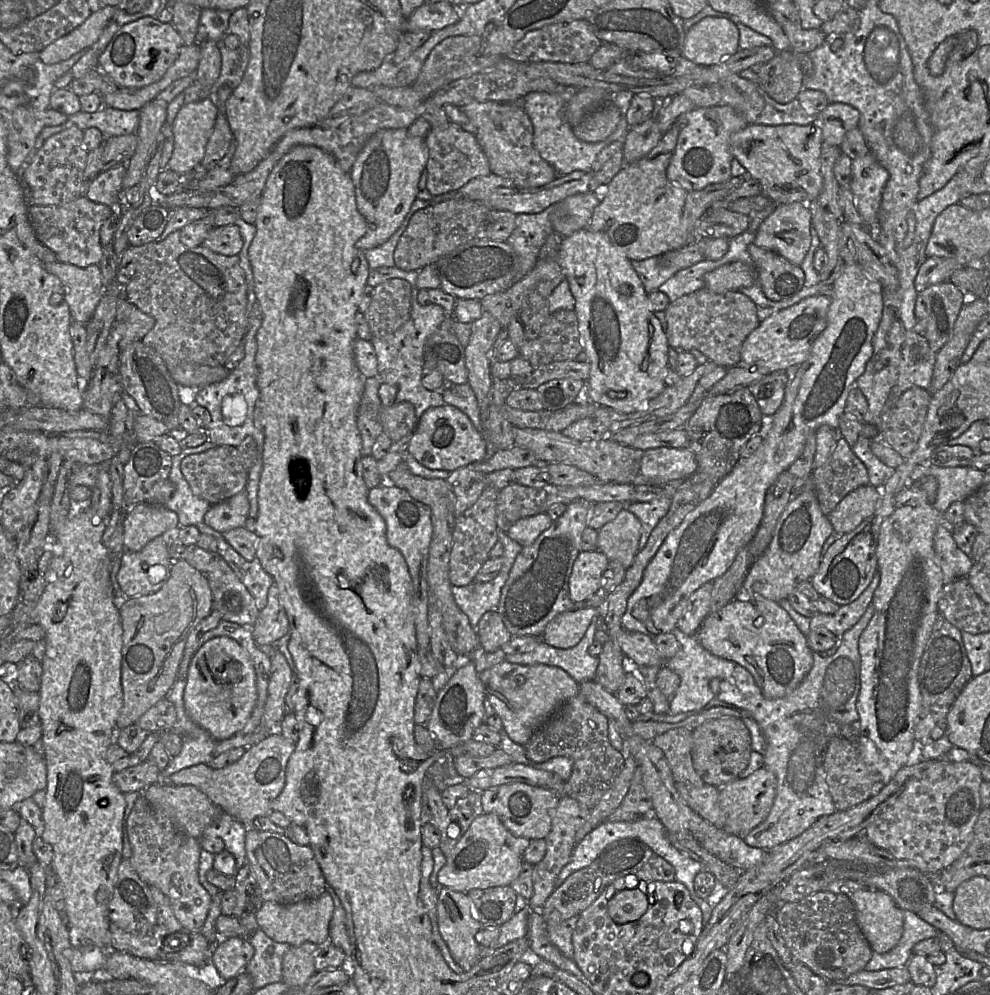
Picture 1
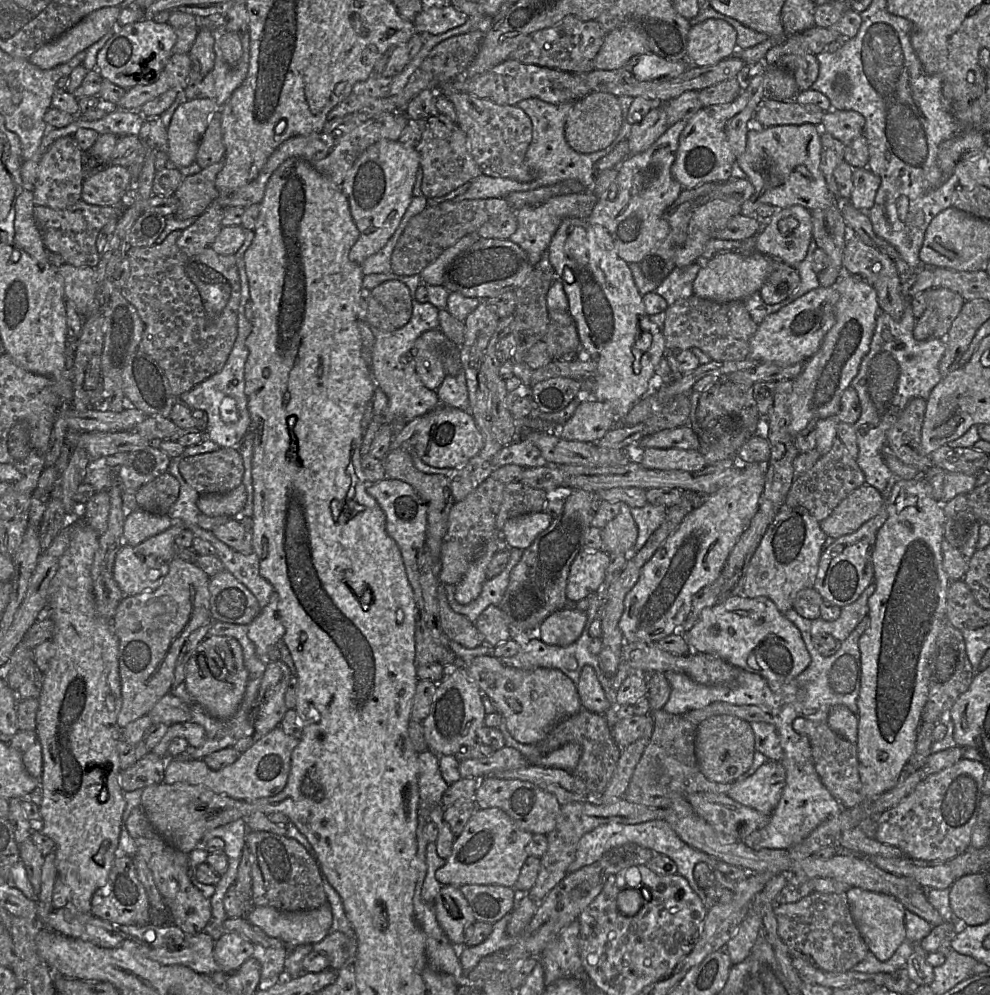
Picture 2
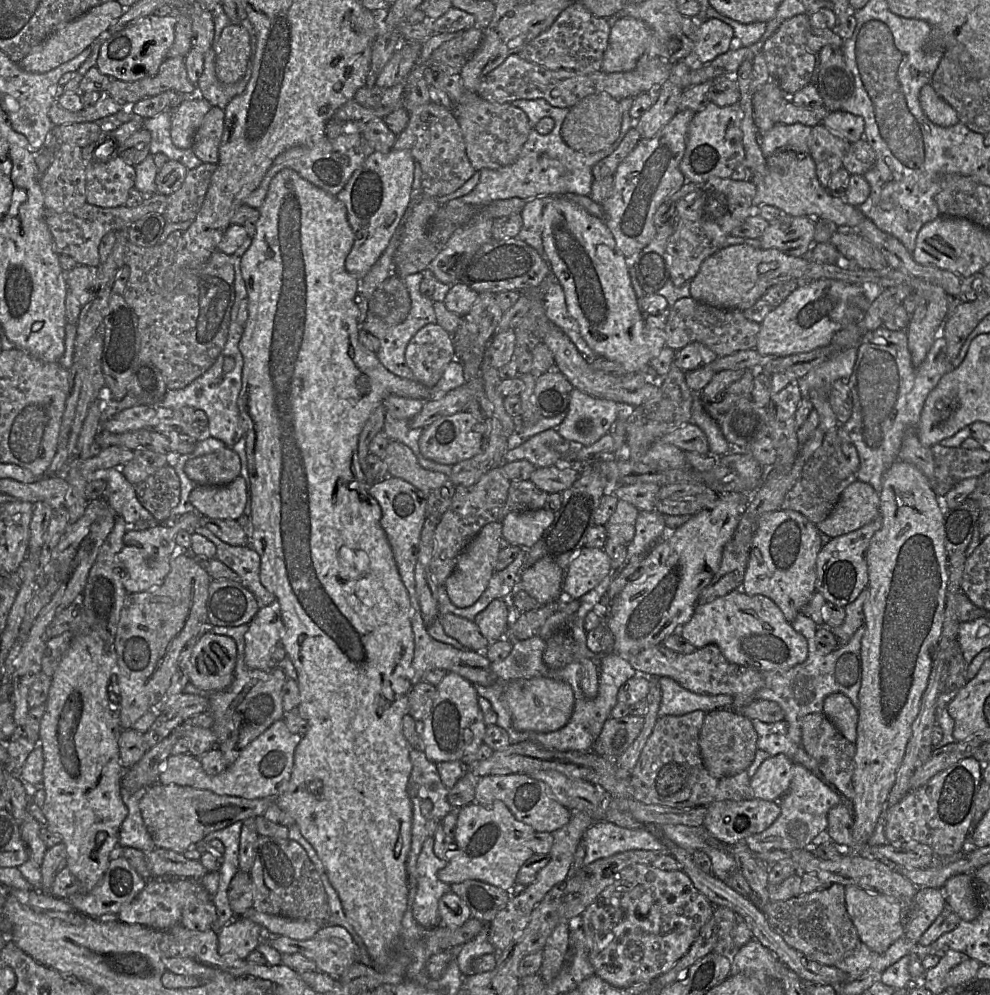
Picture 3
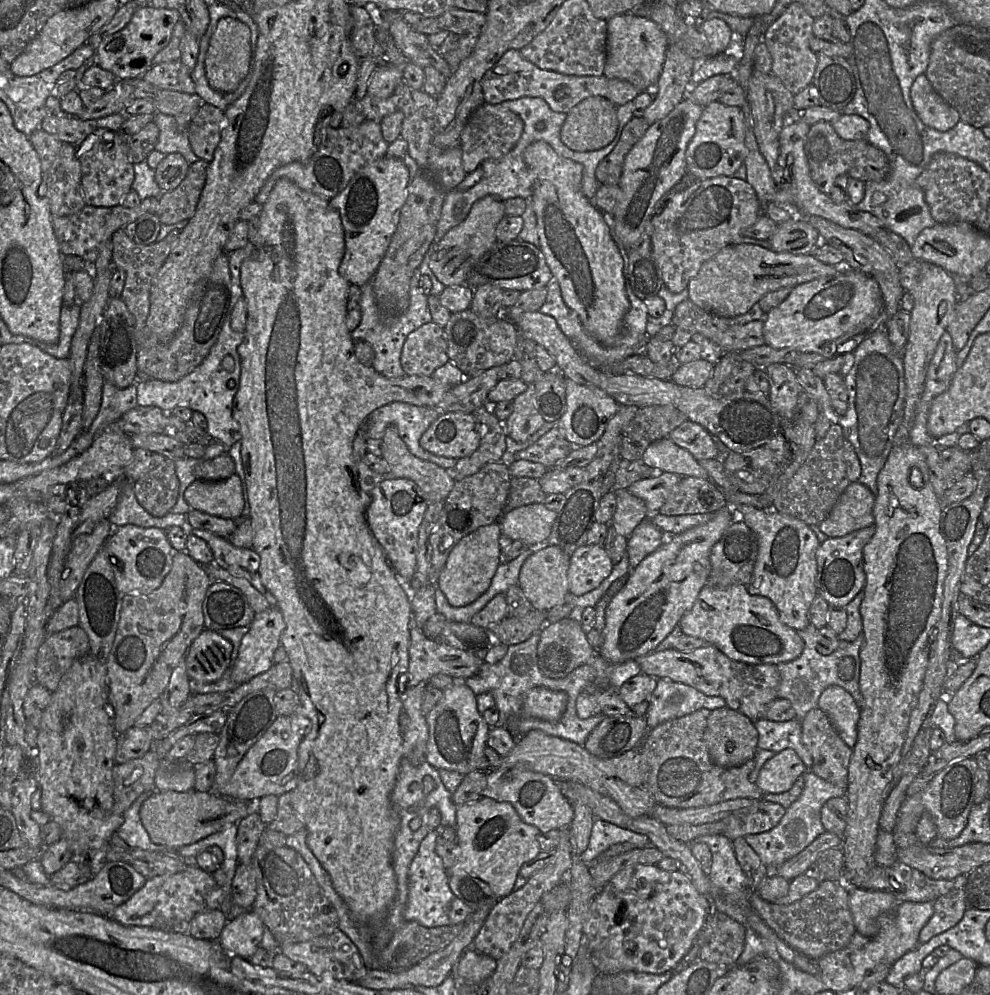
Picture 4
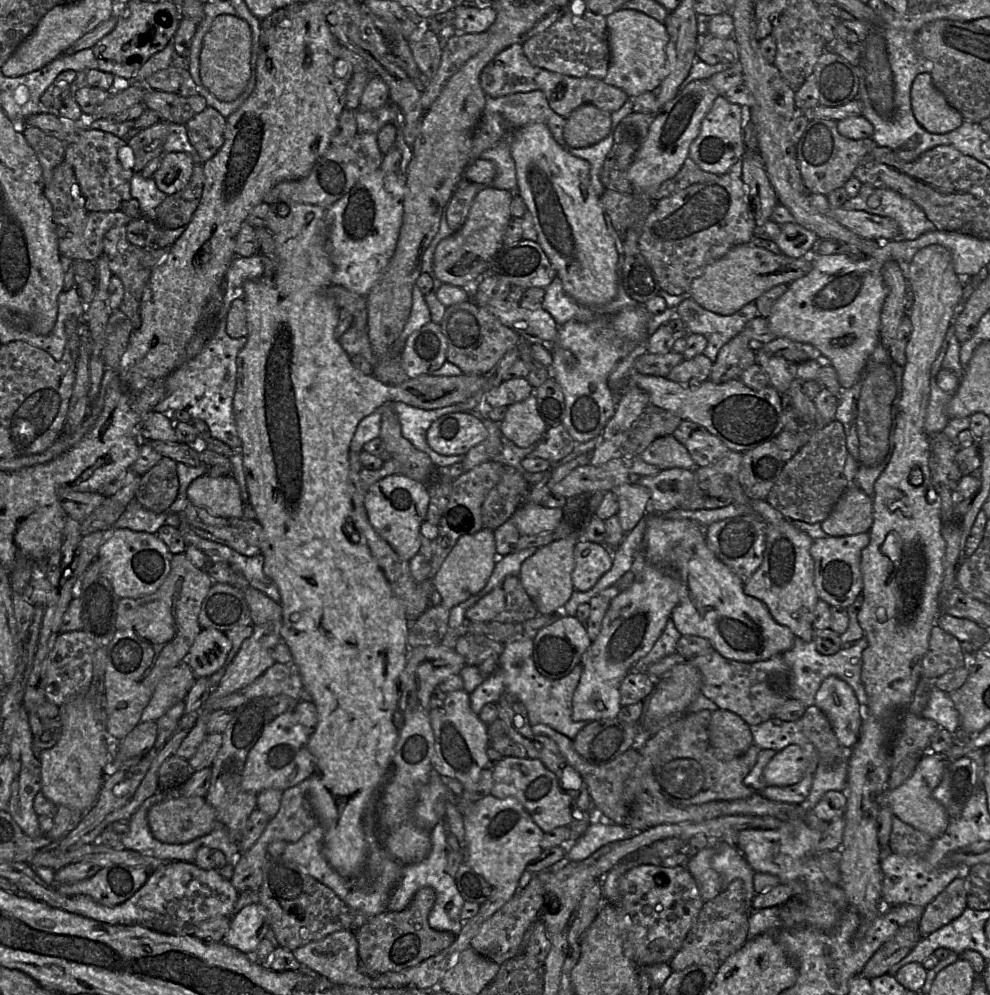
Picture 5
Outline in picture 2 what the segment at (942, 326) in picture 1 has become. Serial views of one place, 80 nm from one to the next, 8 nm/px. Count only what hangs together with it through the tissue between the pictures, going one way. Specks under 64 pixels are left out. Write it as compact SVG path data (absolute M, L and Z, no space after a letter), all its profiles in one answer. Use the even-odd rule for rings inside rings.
M932 287L908 300L916 319L923 315L927 307L935 308L937 324L932 337L942 340L945 340L965 301L961 295L944 287Z

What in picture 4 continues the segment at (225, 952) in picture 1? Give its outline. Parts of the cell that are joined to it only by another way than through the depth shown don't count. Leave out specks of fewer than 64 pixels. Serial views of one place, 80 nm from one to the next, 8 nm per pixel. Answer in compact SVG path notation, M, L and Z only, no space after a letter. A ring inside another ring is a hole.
M248 909L228 920L218 939L225 952L249 959L260 946L265 926L253 910Z

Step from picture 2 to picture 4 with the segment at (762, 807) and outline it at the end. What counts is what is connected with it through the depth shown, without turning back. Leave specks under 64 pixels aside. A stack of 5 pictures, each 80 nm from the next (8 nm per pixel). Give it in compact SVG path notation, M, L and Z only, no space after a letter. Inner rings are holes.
M784 749L762 766L756 785L763 793L780 794L788 791L803 775L805 766L793 749Z

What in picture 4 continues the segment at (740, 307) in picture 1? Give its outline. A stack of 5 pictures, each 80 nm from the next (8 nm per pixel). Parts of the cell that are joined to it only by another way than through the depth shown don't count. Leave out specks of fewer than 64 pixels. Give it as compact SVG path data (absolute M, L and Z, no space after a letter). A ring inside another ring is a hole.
M685 300L676 306L673 311L671 323L675 326L675 333L671 341L676 349L682 348L691 341L694 334L701 334L720 346L724 352L740 352L765 344L763 337L763 320L750 321L742 325L735 324L732 318L706 312L695 305L691 300Z

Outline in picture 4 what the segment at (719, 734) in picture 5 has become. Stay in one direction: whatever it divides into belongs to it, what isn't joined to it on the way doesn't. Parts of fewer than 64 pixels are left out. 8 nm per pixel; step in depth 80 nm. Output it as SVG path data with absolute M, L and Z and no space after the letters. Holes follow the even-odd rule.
M728 707L712 710L707 718L704 742L712 762L731 768L755 757L758 732L747 716Z

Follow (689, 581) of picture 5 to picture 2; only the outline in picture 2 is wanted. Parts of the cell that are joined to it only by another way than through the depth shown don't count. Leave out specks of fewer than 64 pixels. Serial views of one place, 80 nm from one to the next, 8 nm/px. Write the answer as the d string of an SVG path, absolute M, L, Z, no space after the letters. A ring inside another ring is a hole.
M726 596L702 610L696 624L682 632L693 652L716 655L746 671L761 675L774 691L801 674L810 664L800 630L767 597Z

